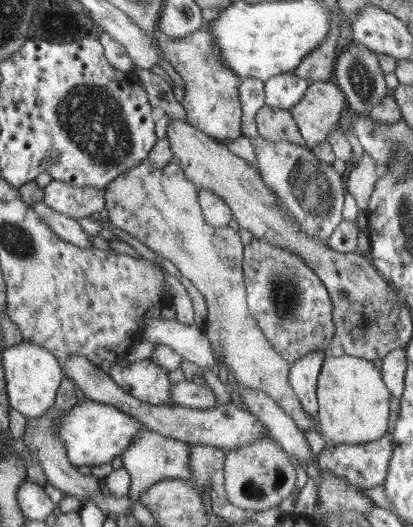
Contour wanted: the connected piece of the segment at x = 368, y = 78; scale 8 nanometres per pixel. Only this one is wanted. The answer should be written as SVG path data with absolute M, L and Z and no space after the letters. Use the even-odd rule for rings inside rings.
M351 41L335 60L332 80L343 91L350 109L354 111L354 116L368 115L376 106L380 105L388 93L384 73L378 63L377 55L378 53L375 51L370 51L363 45Z

